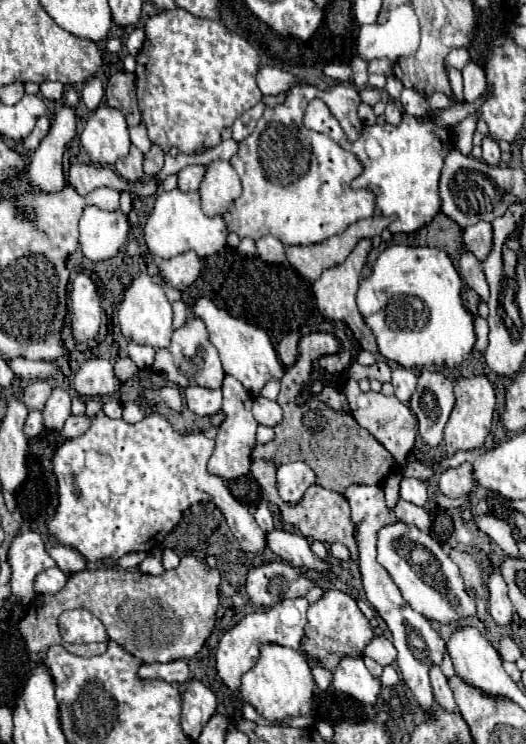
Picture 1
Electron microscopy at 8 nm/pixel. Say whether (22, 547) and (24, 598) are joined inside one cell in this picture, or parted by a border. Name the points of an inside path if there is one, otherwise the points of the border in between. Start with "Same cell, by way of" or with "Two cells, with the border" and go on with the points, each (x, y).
Same cell, by way of (19, 572)

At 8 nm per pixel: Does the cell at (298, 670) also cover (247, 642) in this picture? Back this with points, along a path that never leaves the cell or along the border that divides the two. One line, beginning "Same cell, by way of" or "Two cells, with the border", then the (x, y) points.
Two cells, with the border (242, 701), (241, 680), (243, 674), (248, 672), (254, 666), (254, 663), (257, 663), (258, 647), (262, 643), (277, 643), (300, 650)

